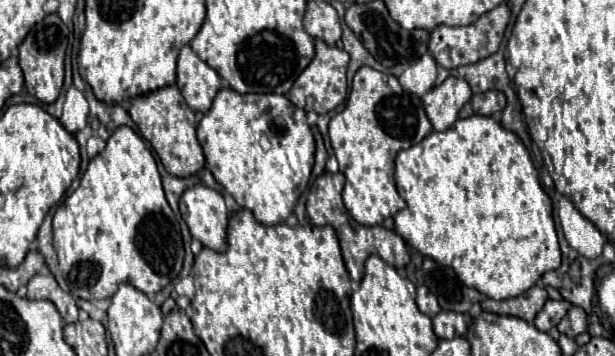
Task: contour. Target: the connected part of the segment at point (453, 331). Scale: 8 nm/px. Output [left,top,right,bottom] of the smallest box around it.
[433,311,472,339]

